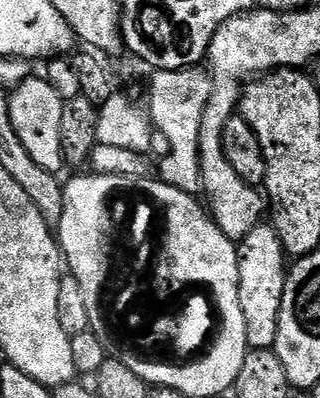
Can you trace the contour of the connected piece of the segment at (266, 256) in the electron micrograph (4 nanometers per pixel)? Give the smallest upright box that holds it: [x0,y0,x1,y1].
[238,222,289,349]

